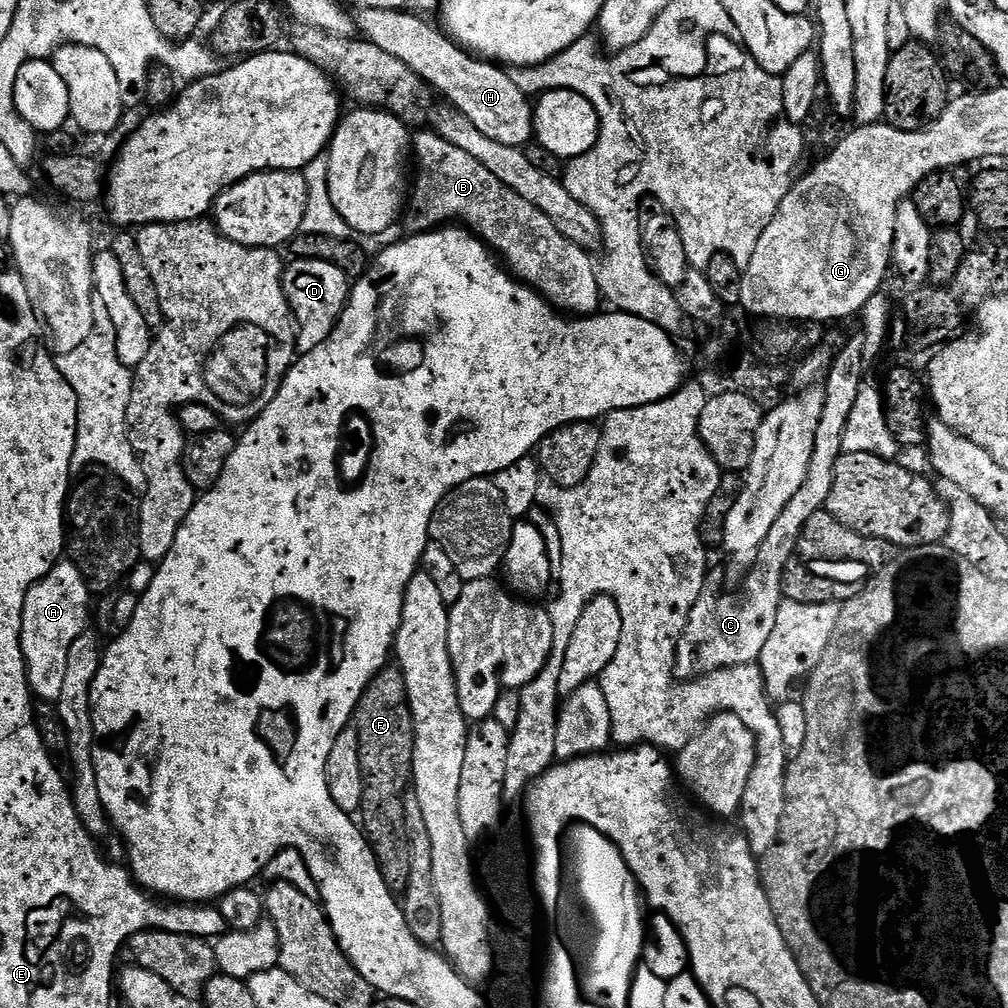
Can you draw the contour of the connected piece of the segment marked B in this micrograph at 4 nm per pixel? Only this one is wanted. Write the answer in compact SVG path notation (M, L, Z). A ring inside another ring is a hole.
M434 130L417 132L420 133L417 136L415 133L410 140L414 156L416 152L416 185L413 188L411 185L406 211L402 216L402 224L404 220L409 233L431 232L433 228L442 228L449 222L455 222L483 240L515 279L540 293L553 308L576 318L601 311L602 293L596 277L598 268L595 263L592 265L592 260L588 257L591 255L585 249L562 235L558 226L554 226L554 222L550 222L550 218L546 218L546 214L542 214L538 206L526 202L522 194L514 194L510 186L498 182L498 178L494 178L494 174L490 174L490 170L486 170L486 166L482 166L478 158L470 158L466 150L458 150L458 146L446 142L446 138L442 138Z

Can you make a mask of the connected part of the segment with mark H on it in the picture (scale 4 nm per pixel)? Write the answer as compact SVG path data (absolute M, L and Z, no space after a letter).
M361 8L354 19L357 33L365 41L368 39L373 49L386 50L386 54L397 56L402 63L410 66L410 70L432 85L439 95L441 92L451 107L470 118L470 122L474 122L474 126L478 126L486 138L494 138L494 142L502 142L502 146L515 148L524 148L528 143L533 143L533 101L529 93L514 86L511 75L503 67L464 51L435 23L427 24L424 21L427 19L420 14Z

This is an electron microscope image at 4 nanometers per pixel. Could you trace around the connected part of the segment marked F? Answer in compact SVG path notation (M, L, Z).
M385 666L378 675L366 686L362 698L356 707L354 727L358 734L358 758L362 768L364 789L359 815L362 819L362 831L368 838L368 845L376 856L376 861L389 888L400 890L408 883L411 874L410 854L406 842L406 826L404 825L404 798L410 788L412 779L412 759L414 758L414 722L412 711L408 705L408 691L404 675L399 667Z

